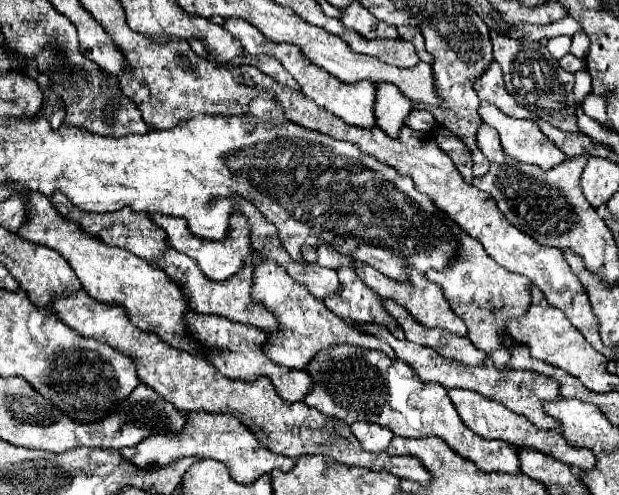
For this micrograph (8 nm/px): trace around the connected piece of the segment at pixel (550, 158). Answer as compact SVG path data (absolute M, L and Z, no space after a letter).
M483 101L481 103L481 109L479 109L479 115L483 119L483 123L495 127L499 131L499 137L501 137L501 147L503 151L521 161L521 163L529 163L529 165L537 165L539 169L553 169L553 165L559 165L561 161L567 159L565 153L561 153L561 149L557 149L557 145L553 145L553 141L549 141L549 137L545 137L541 133L541 129L537 129L537 125L533 121L527 121L527 119L513 119L513 117L507 117L505 113L501 113L495 105Z

